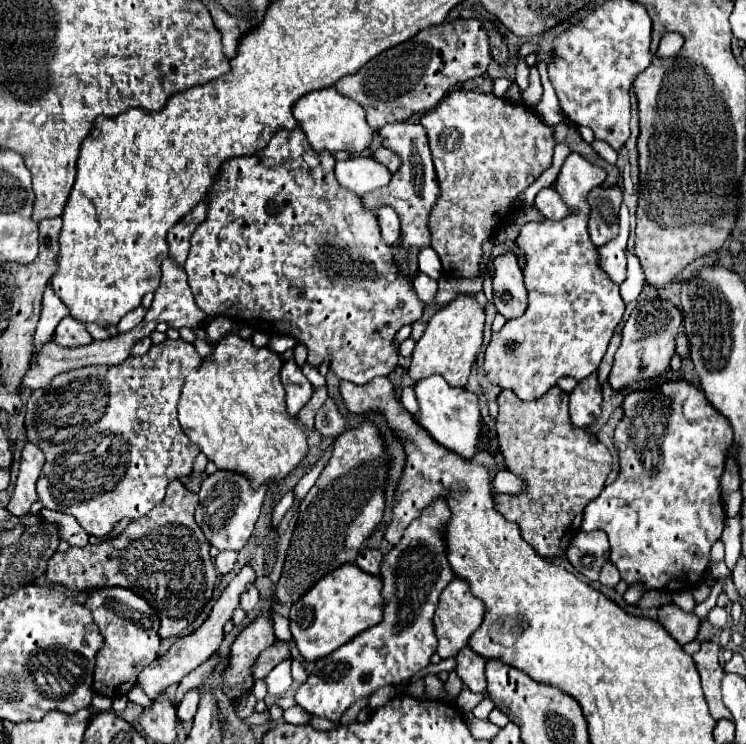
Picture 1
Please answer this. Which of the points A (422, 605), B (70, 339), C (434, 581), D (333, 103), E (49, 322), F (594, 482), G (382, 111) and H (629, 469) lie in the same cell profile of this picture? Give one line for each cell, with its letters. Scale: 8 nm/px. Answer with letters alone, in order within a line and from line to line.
A C
B
D
E
F
G
H

